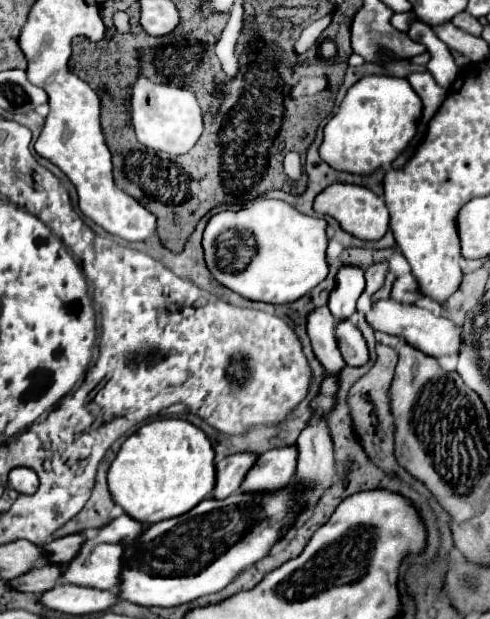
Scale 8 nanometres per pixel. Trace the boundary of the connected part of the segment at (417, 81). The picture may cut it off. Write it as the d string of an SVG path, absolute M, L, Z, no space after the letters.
M425 71L425 73L409 73L405 79L415 89L415 93L423 99L423 105L425 105L423 107L423 123L427 125L431 121L433 113L445 101L447 91L435 83L435 79L433 79L433 75L429 71Z

